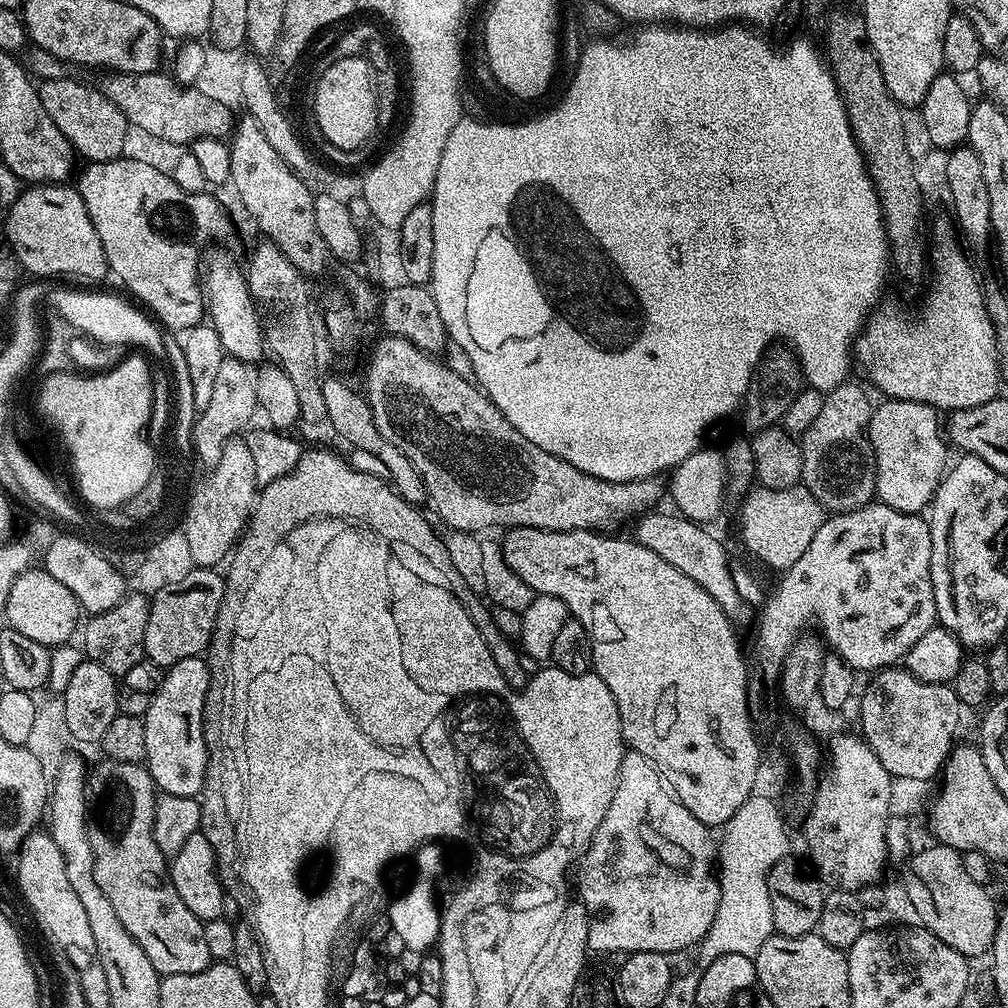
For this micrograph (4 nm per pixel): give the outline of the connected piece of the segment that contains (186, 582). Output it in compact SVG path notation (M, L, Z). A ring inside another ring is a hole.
M193 567L186 578L170 586L162 586L150 597L144 655L160 667L160 670L173 668L182 658L204 656L212 642L212 631L222 606L224 597L224 576L211 568Z

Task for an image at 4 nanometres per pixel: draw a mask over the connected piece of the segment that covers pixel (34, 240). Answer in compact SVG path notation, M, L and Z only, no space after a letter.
M67 183L34 184L25 187L7 209L8 240L20 264L36 276L81 276L100 280L109 275L108 259L102 250L98 230L90 222L84 200Z

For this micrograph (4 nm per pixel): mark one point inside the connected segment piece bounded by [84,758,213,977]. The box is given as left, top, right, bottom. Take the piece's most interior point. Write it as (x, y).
(135, 875)

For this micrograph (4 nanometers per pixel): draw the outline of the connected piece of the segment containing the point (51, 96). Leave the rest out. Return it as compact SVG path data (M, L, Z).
M54 78L40 80L38 91L46 114L54 118L54 126L66 134L77 157L85 161L101 164L107 160L119 160L125 155L124 143L128 140L130 125L128 119L106 98L99 87L91 88L88 84L79 84L76 78Z

